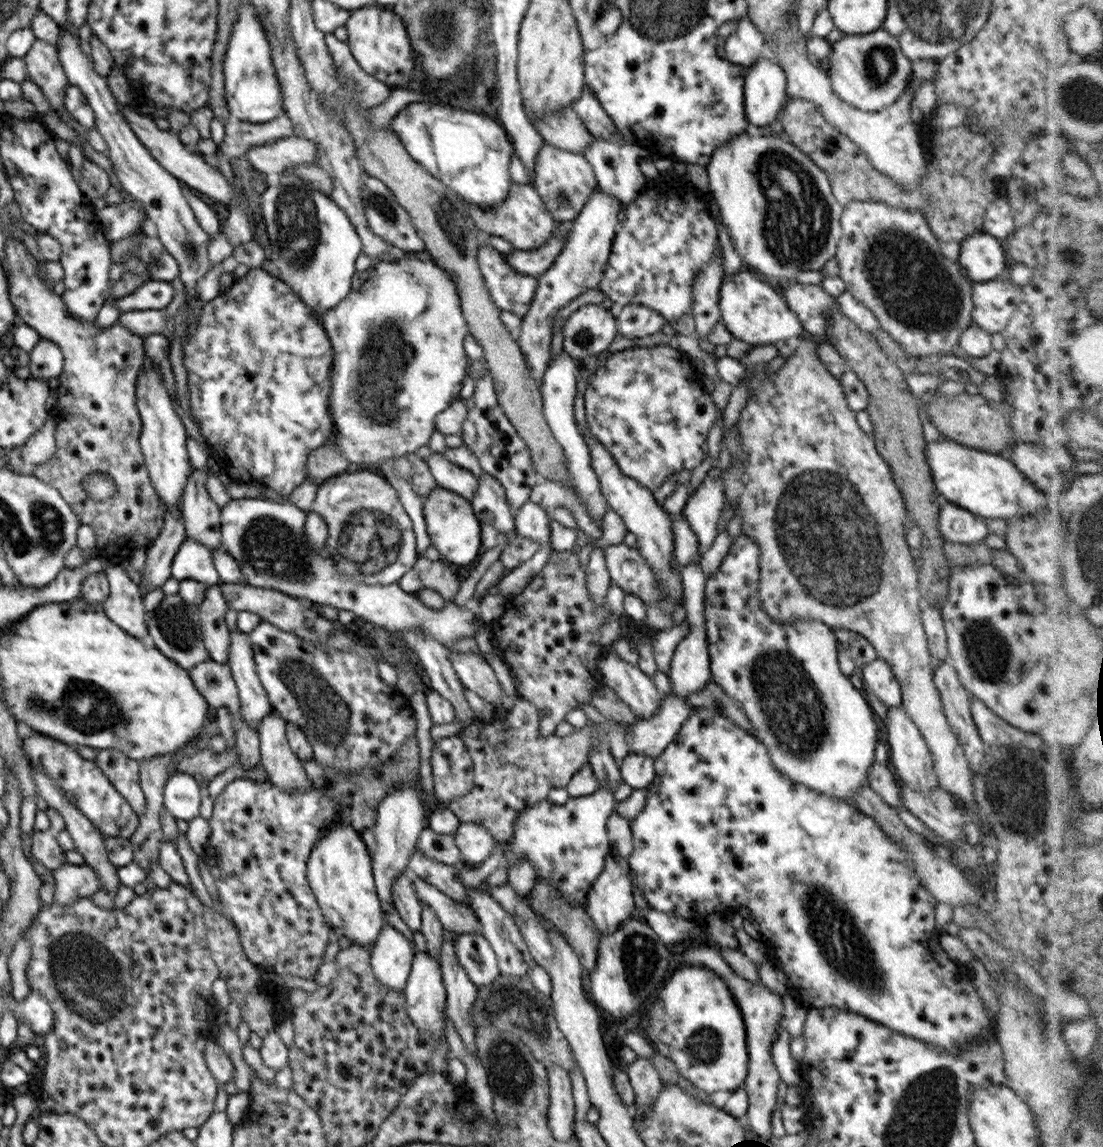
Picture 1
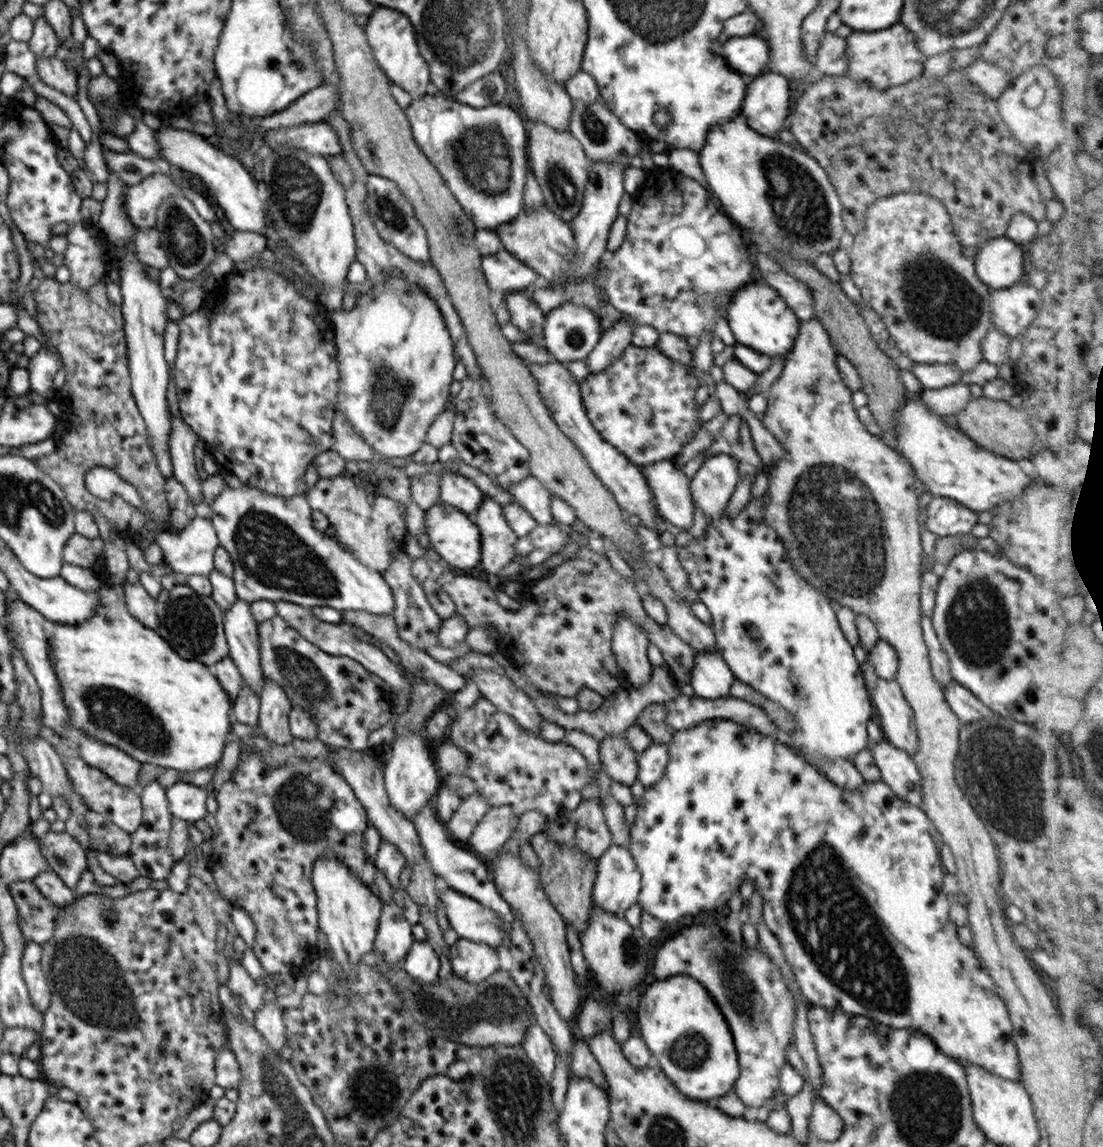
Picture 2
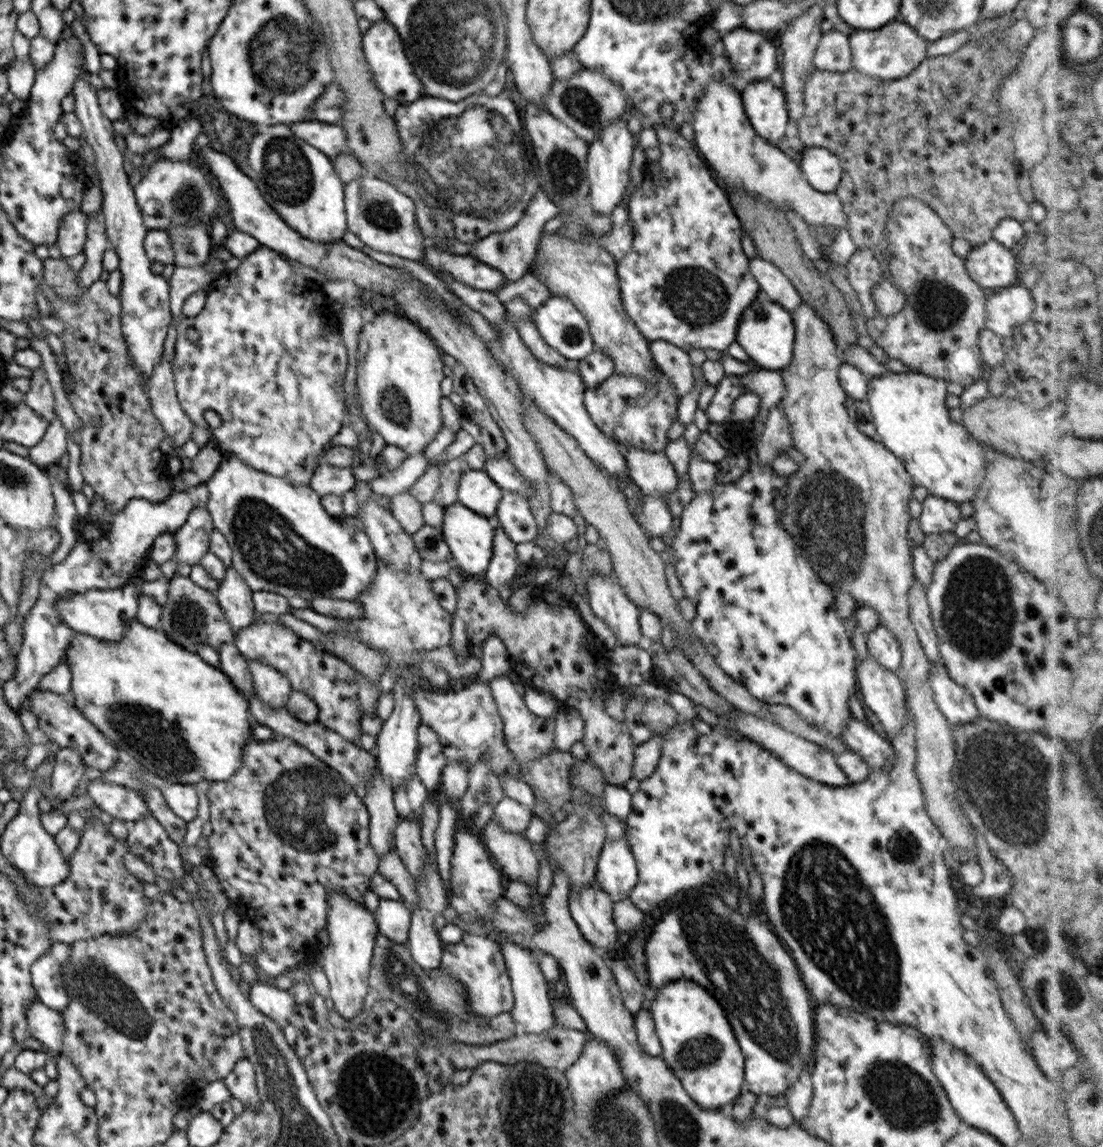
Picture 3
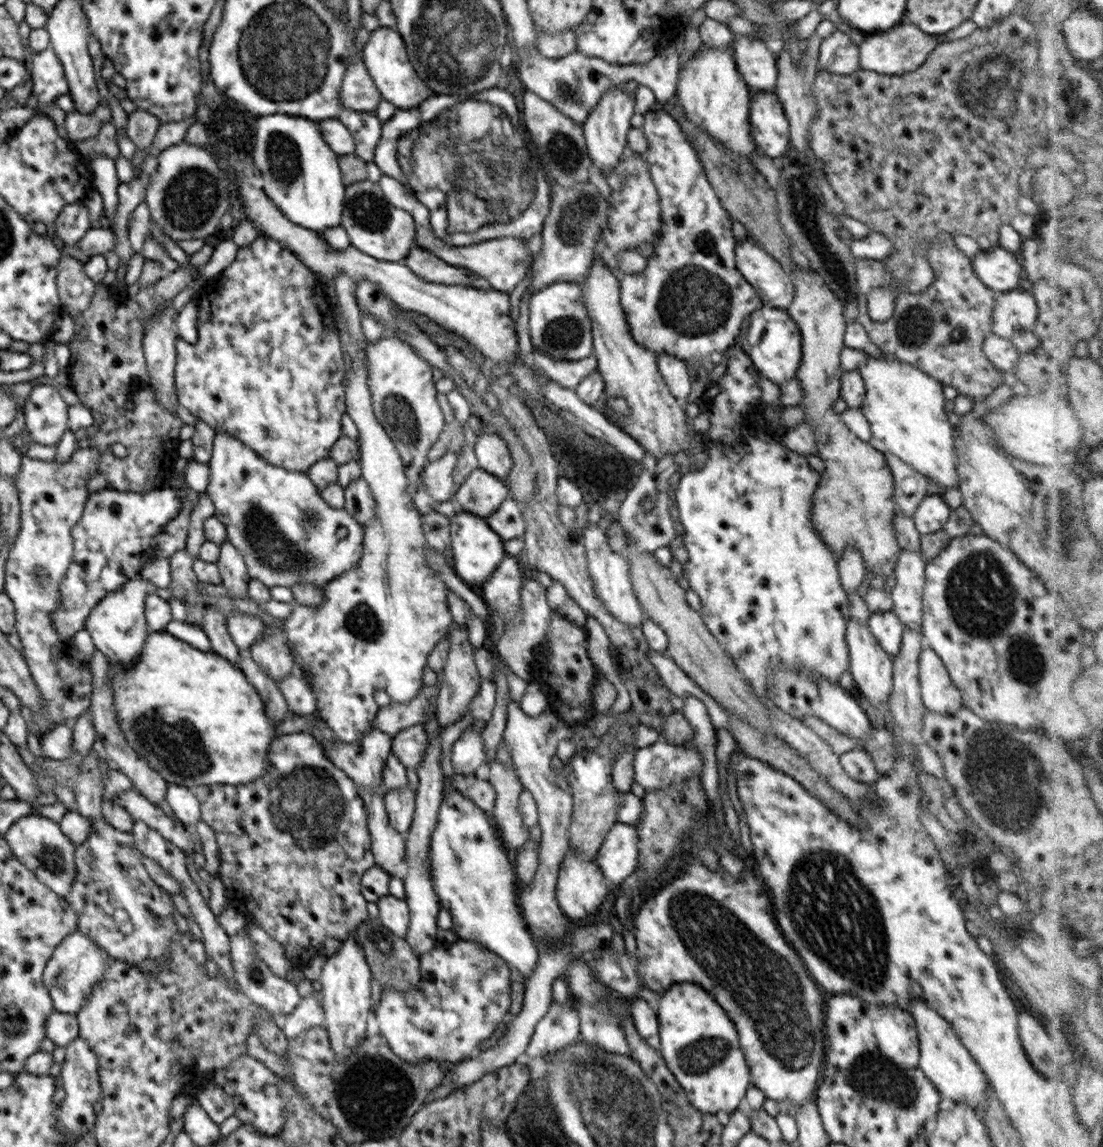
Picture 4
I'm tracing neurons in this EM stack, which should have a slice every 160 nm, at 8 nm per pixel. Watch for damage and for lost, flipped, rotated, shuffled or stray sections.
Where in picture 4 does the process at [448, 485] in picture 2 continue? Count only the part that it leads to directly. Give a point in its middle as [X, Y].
[481, 494]

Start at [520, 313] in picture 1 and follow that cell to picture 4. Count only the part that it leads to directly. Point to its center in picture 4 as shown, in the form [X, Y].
[567, 373]

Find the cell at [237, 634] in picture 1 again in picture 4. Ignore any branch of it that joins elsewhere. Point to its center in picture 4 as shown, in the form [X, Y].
[235, 577]

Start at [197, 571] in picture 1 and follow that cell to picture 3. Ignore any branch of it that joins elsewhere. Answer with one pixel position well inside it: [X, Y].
[192, 540]

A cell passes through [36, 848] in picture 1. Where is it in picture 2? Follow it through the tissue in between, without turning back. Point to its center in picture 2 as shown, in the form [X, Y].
[65, 857]

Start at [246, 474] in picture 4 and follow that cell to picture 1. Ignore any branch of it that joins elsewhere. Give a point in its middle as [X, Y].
[268, 539]

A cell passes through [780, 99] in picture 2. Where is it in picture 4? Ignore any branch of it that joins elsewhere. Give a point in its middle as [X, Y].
[770, 128]

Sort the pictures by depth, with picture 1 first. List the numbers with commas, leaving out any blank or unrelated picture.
1, 2, 3, 4

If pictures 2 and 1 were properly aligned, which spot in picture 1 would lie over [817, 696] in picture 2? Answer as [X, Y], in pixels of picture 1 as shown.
[810, 701]

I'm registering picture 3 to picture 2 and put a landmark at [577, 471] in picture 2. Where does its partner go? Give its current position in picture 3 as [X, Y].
[579, 470]

